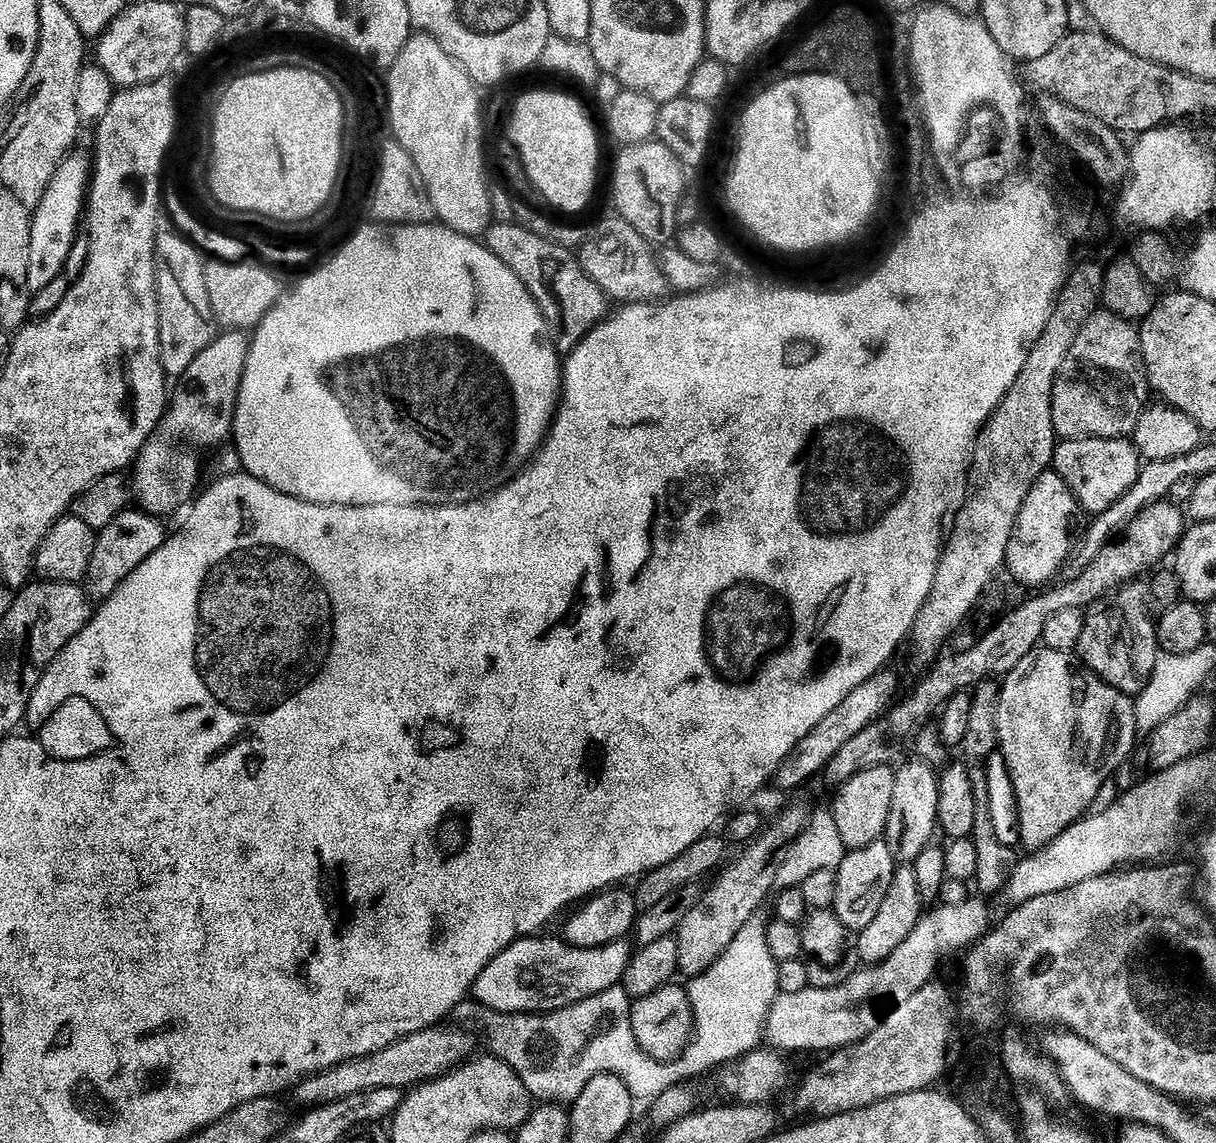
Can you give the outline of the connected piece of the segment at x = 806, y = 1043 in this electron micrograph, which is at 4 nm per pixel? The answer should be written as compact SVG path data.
M788 1004L788 1008L780 1008L780 1012L776 1012L776 1016L769 1014L766 1040L775 1051L781 1054L789 1054L788 1052L822 1052L821 1054L829 1054L837 1049L849 1049L853 1044L859 1044L860 1041L873 1034L874 1030L878 1030L881 1017L875 1012L860 1012L860 1016L856 1016L856 1012L812 1012L812 1008L800 1008L800 1004Z

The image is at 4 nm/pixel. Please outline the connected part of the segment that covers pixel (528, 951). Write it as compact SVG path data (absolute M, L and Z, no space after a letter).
M518 938L506 950L502 950L486 966L486 970L476 979L471 995L474 1000L490 1010L501 1013L535 1013L537 1009L551 1010L564 1008L569 1004L578 1004L587 996L597 996L617 987L623 981L624 974L632 960L633 949L628 949L627 943L614 943L598 949L574 949L564 942L555 944L548 940L543 944L540 938Z

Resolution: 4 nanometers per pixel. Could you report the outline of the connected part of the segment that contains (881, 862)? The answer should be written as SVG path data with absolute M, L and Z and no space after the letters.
M884 842L871 844L868 848L852 850L840 861L836 872L837 896L834 911L844 927L853 933L859 934L876 923L882 904L890 892L894 882L898 860L893 849L884 845Z

